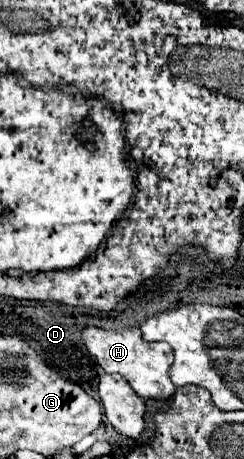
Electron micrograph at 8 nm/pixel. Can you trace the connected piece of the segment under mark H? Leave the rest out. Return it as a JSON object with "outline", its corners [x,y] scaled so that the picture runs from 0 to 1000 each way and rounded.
{"outline":[[[352,715],[336,723],[336,741],[352,745],[361,767],[402,784],[426,810],[492,815],[582,867],[680,871],[713,863],[721,841],[697,828],[689,802],[713,784],[713,767],[680,745],[598,745],[574,728],[574,715],[500,715],[492,723],[418,719],[418,715]]]}

